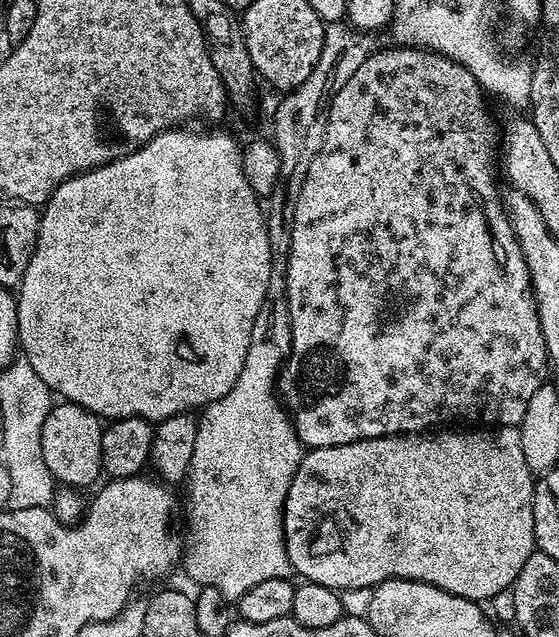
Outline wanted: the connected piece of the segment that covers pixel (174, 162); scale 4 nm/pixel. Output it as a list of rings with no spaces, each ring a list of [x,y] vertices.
[[[173,127],[165,129],[163,133],[154,135],[141,149],[126,155],[117,161],[111,161],[109,165],[100,165],[97,169],[88,169],[85,173],[77,173],[75,177],[66,179],[57,187],[48,198],[40,213],[40,230],[36,240],[36,253],[30,259],[30,263],[24,272],[18,286],[18,296],[16,298],[16,310],[18,311],[18,338],[19,348],[22,356],[38,371],[38,379],[46,383],[46,387],[52,390],[57,398],[65,402],[81,405],[83,409],[89,409],[101,419],[111,419],[117,421],[123,417],[141,417],[153,423],[159,423],[170,419],[170,415],[178,415],[189,411],[203,410],[205,405],[214,403],[222,399],[222,395],[229,393],[238,379],[242,375],[242,363],[246,363],[246,351],[250,351],[250,331],[254,331],[254,319],[258,319],[258,311],[262,311],[262,299],[266,299],[266,291],[270,283],[272,274],[272,252],[270,251],[270,239],[266,231],[265,210],[262,208],[261,198],[256,196],[255,191],[246,183],[246,175],[242,171],[242,159],[240,158],[242,149],[228,133],[191,133],[188,127]]]

